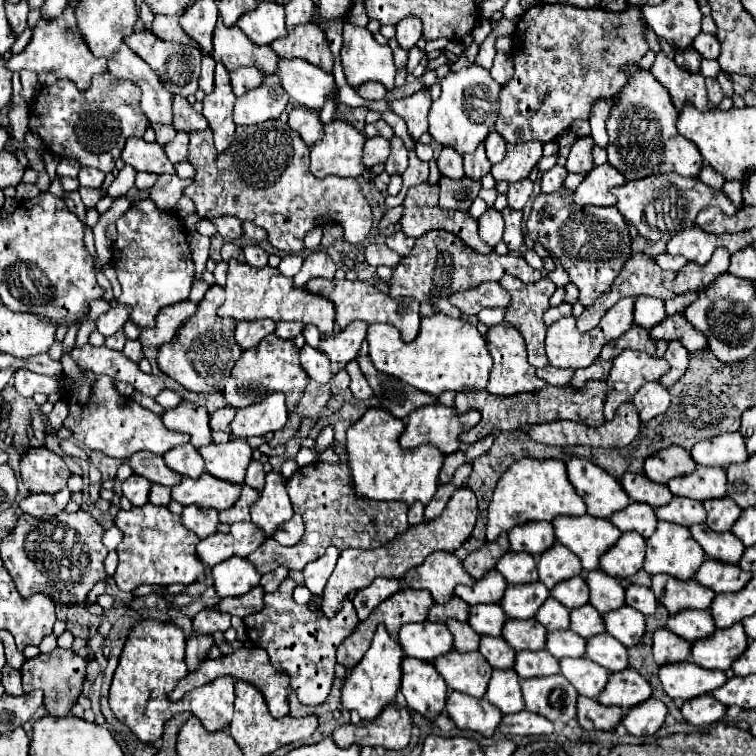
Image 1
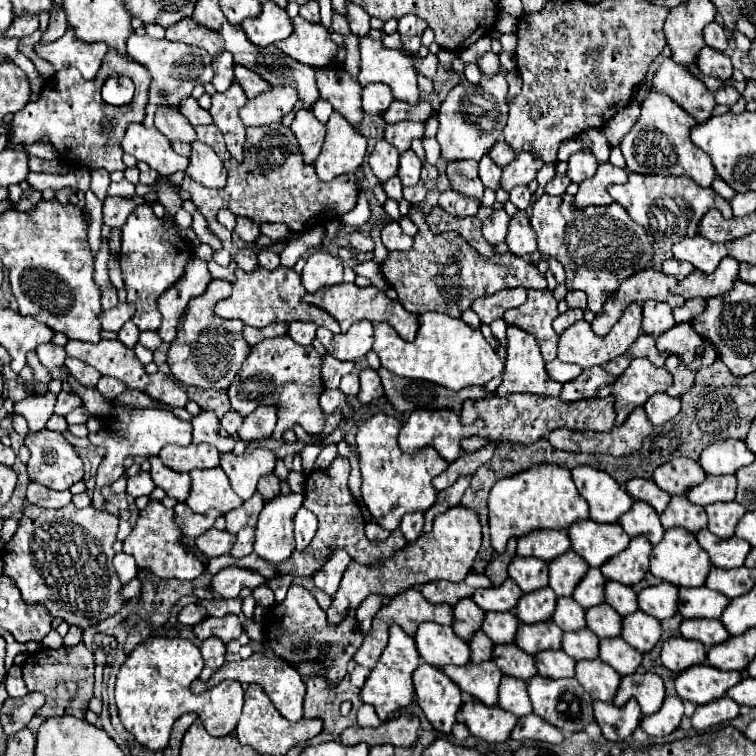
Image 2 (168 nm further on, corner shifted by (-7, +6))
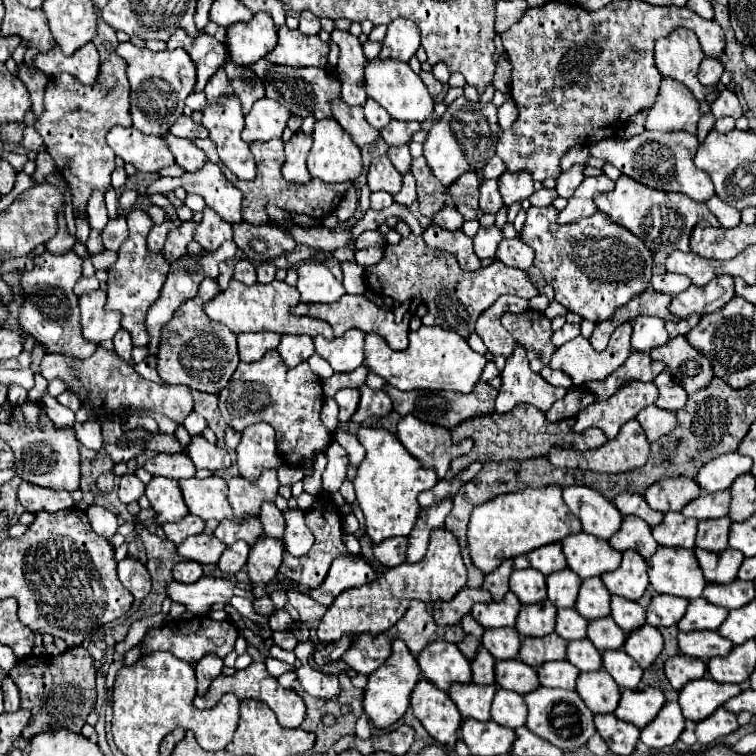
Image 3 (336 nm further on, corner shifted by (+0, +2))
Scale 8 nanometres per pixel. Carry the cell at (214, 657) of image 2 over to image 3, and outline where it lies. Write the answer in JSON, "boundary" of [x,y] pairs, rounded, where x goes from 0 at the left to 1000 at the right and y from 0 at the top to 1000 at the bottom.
{"boundary":[[[272,866],[270,872],[265,872],[265,877],[257,880],[259,896],[262,896],[262,919],[270,919],[278,909],[278,903],[294,890],[294,872],[286,866]]]}

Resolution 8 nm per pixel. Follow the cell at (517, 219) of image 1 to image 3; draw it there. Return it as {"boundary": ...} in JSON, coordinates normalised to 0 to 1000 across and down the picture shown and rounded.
{"boundary":[[[688,313],[683,316],[667,316],[659,327],[659,337],[656,337],[664,348],[698,358],[701,351],[706,348],[706,329],[698,327]]]}

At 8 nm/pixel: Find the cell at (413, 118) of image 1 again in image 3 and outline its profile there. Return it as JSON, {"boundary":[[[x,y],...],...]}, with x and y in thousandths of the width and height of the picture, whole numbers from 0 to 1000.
{"boundary":[[[519,157],[516,165],[503,173],[503,179],[513,192],[540,192],[550,173],[556,173],[556,165],[550,160],[524,160],[524,157]]]}

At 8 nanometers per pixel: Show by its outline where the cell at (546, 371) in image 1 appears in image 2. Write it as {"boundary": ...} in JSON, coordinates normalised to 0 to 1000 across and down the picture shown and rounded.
{"boundary":[[[731,475],[724,480],[724,493],[729,501],[734,501],[739,507],[750,507],[750,504],[758,504],[761,499],[766,499],[769,488],[763,483],[753,483],[739,475]]]}

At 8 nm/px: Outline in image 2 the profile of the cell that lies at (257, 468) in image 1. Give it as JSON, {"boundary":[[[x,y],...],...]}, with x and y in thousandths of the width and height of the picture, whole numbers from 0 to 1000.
{"boundary":[[[353,626],[353,631],[343,634],[340,649],[351,657],[351,660],[361,660],[369,652],[369,634],[364,626]]]}

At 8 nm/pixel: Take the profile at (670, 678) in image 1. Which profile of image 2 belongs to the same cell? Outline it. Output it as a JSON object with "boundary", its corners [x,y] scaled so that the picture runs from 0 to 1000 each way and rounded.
{"boundary":[[[917,880],[893,896],[893,911],[901,925],[917,927],[919,933],[933,933],[980,901],[980,890],[956,890],[940,885],[940,880]]]}

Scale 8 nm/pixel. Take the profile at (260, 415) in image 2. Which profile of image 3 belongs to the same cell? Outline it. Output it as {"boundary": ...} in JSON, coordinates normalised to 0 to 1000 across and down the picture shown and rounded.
{"boundary":[[[339,560],[323,567],[312,602],[317,631],[328,636],[341,636],[347,623],[368,620],[373,612],[365,594],[365,573],[354,560]]]}

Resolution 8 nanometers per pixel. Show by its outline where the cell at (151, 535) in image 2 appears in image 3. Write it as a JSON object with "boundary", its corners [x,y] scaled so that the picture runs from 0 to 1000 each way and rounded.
{"boundary":[[[238,742],[230,750],[230,769],[259,771],[267,763],[267,747],[259,742]]]}

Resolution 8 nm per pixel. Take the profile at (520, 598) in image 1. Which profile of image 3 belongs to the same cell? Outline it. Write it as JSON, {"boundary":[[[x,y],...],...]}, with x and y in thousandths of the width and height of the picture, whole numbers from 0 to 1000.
{"boundary":[[[728,795],[709,800],[690,800],[683,819],[683,835],[690,843],[722,843],[733,835],[733,821],[735,821],[735,803]]]}

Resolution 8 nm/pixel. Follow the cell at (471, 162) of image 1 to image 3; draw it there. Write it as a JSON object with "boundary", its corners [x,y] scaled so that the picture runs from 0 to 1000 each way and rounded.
{"boundary":[[[638,239],[638,245],[635,245],[635,276],[640,282],[656,284],[664,274],[667,274],[667,266],[659,255],[656,239]]]}

